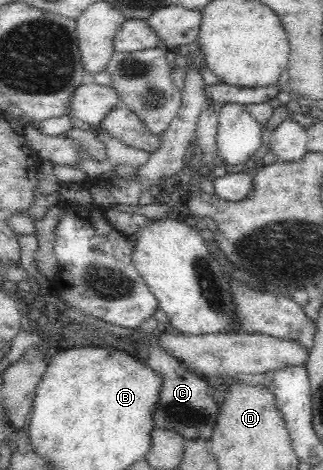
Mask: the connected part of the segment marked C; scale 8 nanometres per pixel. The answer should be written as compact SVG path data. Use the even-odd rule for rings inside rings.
M151 342L149 351L145 365L155 371L161 379L158 395L151 411L153 429L173 431L183 437L185 441L192 441L192 439L209 441L212 439L214 427L216 427L218 415L220 415L220 405L209 394L211 387L208 385L208 379L194 374L182 362Z

